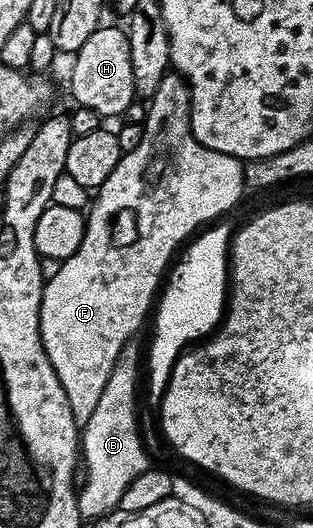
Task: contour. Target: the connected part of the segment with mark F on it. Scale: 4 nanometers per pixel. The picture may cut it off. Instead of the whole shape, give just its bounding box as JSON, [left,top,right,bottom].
[39,72,247,428]

